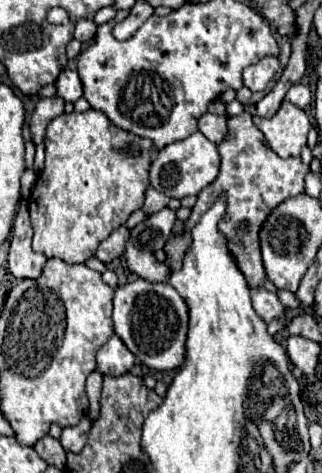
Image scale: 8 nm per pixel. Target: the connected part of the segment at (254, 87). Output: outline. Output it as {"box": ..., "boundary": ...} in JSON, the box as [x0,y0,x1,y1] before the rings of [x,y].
{"box":[243,55,281,91],"boundary":[[[267,55],[261,61],[249,65],[243,71],[243,83],[245,83],[245,87],[249,87],[251,91],[263,91],[267,87],[267,83],[275,77],[275,73],[277,73],[279,67],[281,67],[279,59],[273,57],[273,55]]]}

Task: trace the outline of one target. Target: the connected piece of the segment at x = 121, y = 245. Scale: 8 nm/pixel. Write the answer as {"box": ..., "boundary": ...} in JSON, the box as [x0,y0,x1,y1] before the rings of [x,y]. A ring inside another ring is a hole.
{"box":[95,227,129,263],"boundary":[[[119,227],[115,229],[107,239],[103,239],[95,251],[95,257],[101,261],[101,263],[111,263],[113,259],[121,257],[123,255],[123,249],[125,249],[125,241],[129,239],[129,229],[125,227]]]}

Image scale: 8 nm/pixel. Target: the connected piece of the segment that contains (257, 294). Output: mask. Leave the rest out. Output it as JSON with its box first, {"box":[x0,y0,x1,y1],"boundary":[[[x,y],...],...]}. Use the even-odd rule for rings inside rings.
{"box":[251,287,285,323],"boundary":[[[253,287],[251,289],[251,299],[257,315],[269,323],[275,317],[281,317],[285,313],[285,307],[281,305],[279,297],[273,291],[267,291],[265,287]]]}

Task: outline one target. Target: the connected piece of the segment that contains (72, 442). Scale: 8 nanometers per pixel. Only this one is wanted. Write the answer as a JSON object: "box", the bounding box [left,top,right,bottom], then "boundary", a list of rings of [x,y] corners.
{"box":[61,409,91,453],"boundary":[[[85,409],[81,421],[73,427],[65,427],[63,433],[61,433],[61,445],[65,447],[65,451],[81,453],[81,449],[87,443],[89,429],[91,429],[91,417],[89,417],[89,409]]]}

